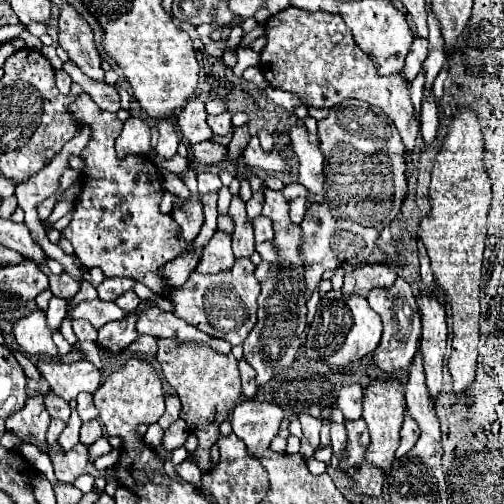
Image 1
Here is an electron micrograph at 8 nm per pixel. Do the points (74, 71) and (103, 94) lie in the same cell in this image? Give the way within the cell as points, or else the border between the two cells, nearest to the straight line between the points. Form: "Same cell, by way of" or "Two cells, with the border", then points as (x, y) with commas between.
Same cell, by way of (88, 85)

